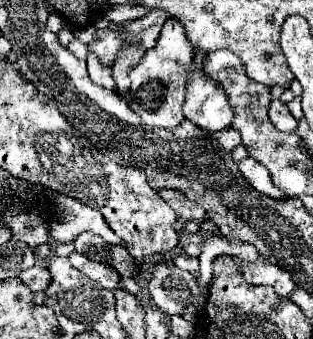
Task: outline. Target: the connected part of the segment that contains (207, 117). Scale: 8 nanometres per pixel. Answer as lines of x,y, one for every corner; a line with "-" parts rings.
194,64
190,66
184,116
204,130
224,130
234,118
226,92
218,86
218,82
214,82
214,78
208,76
204,66
200,70

